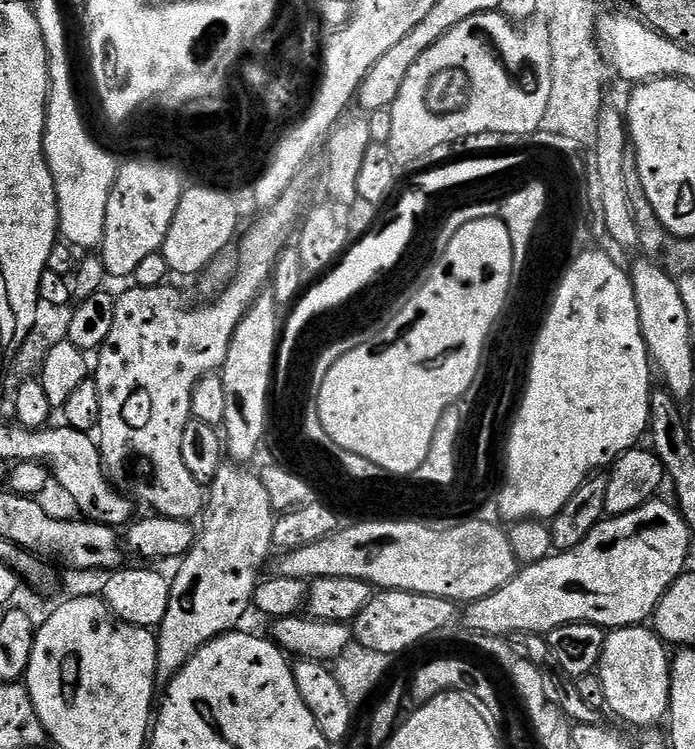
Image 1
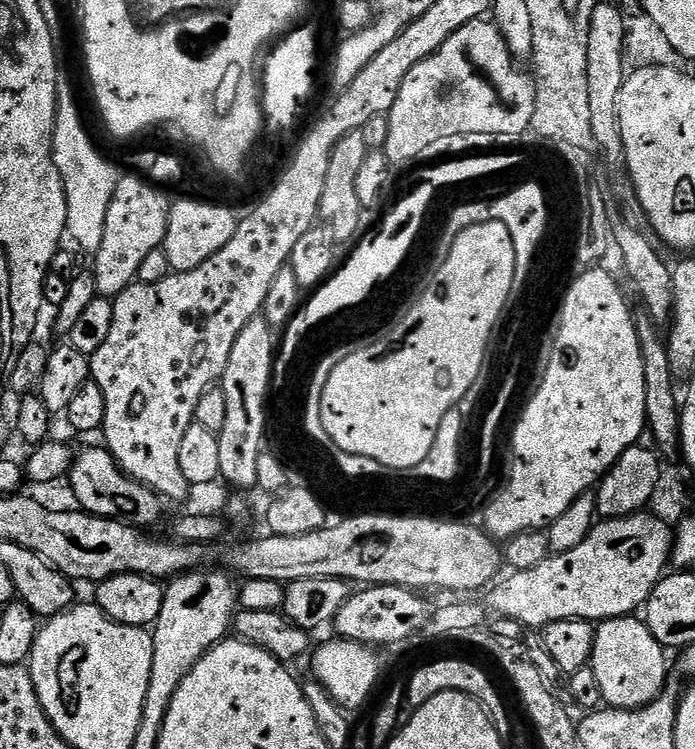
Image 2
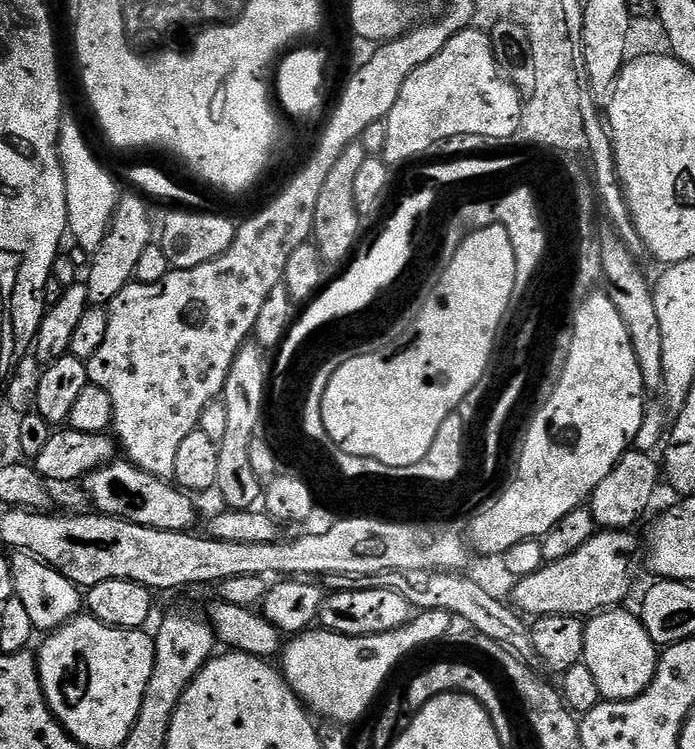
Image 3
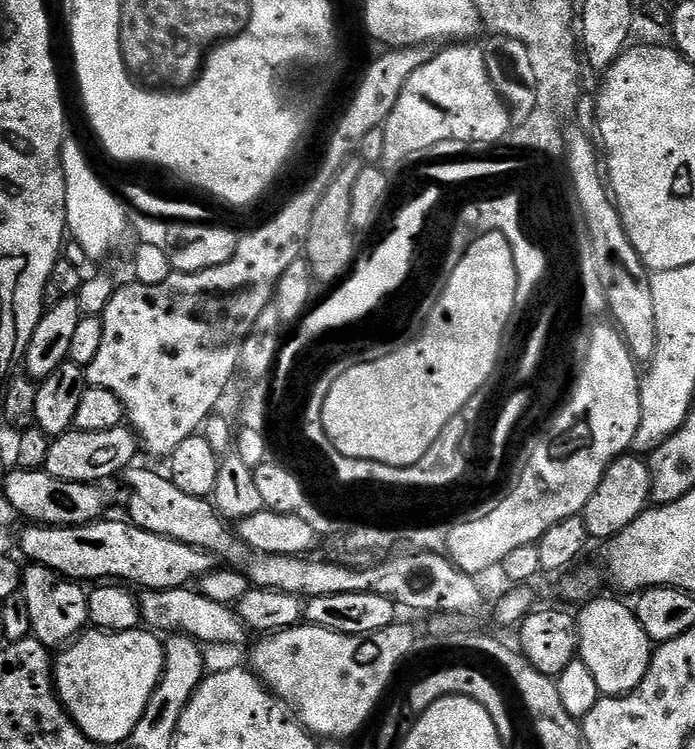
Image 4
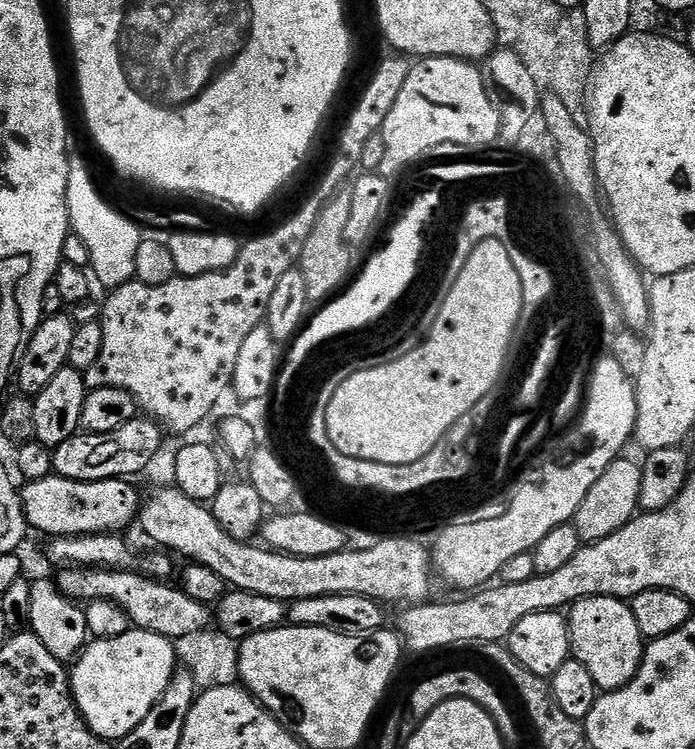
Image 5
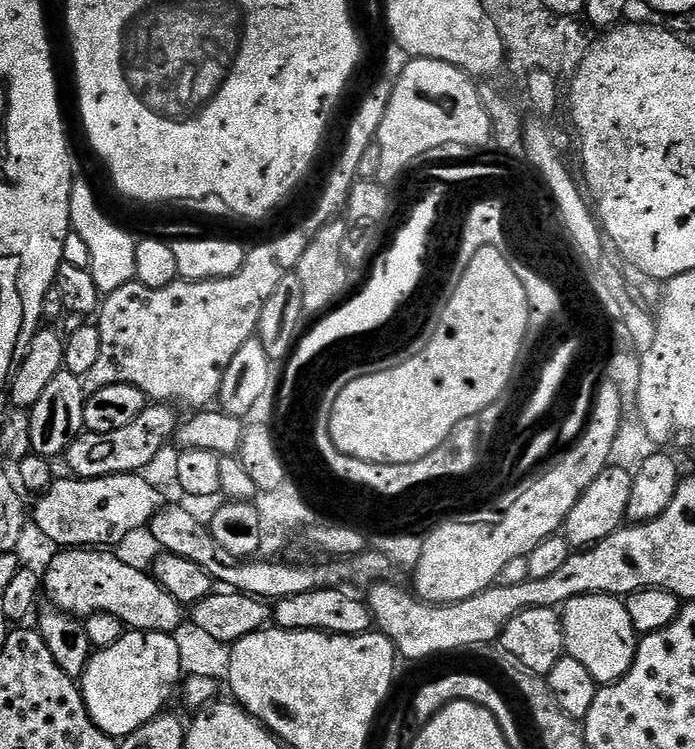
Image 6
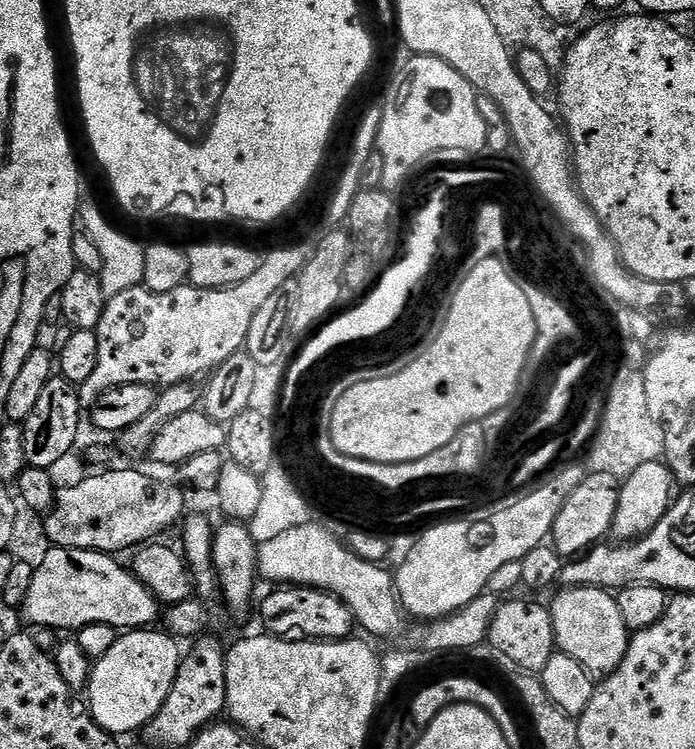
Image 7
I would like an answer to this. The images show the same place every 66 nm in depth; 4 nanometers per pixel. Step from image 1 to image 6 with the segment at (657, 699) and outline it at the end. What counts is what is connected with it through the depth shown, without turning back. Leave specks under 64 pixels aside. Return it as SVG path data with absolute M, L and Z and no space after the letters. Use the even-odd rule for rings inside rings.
M593 594L570 598L562 606L560 621L564 631L565 653L586 666L590 678L594 678L597 685L618 682L627 674L630 666L634 666L638 633L634 630L634 622L630 622L630 614L621 597Z

